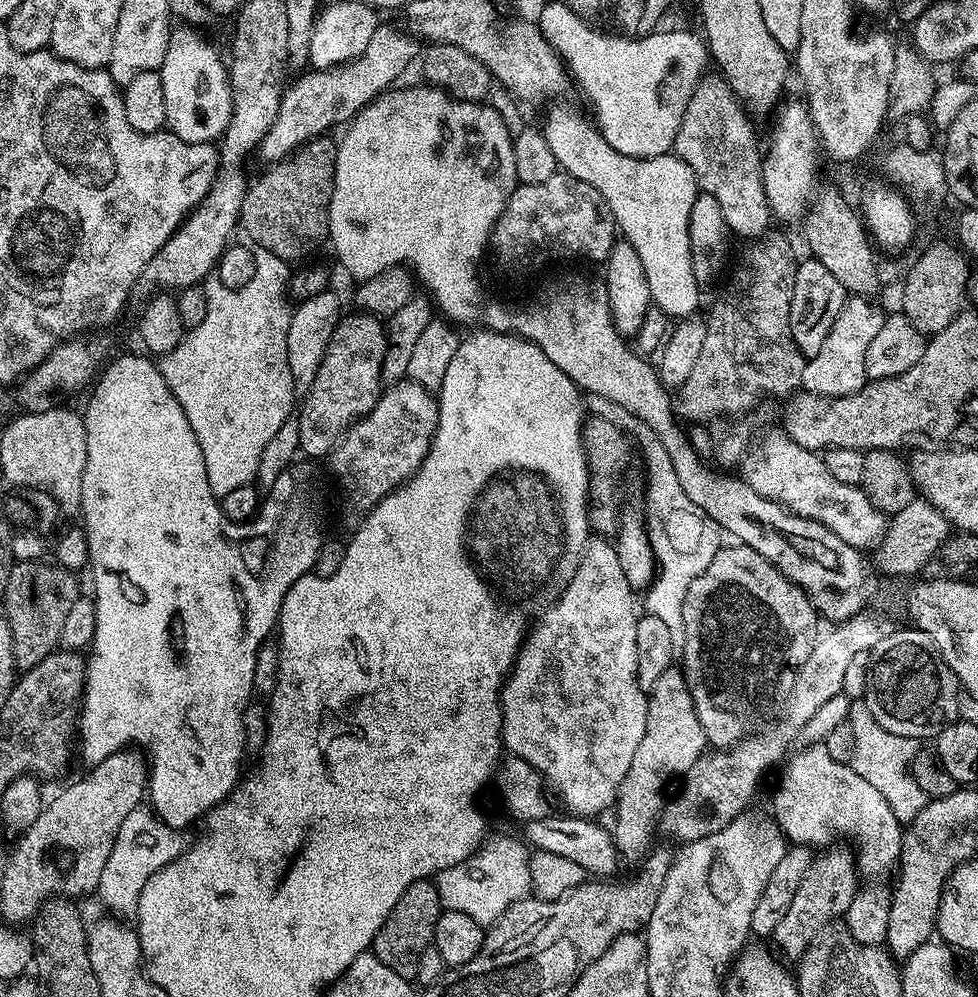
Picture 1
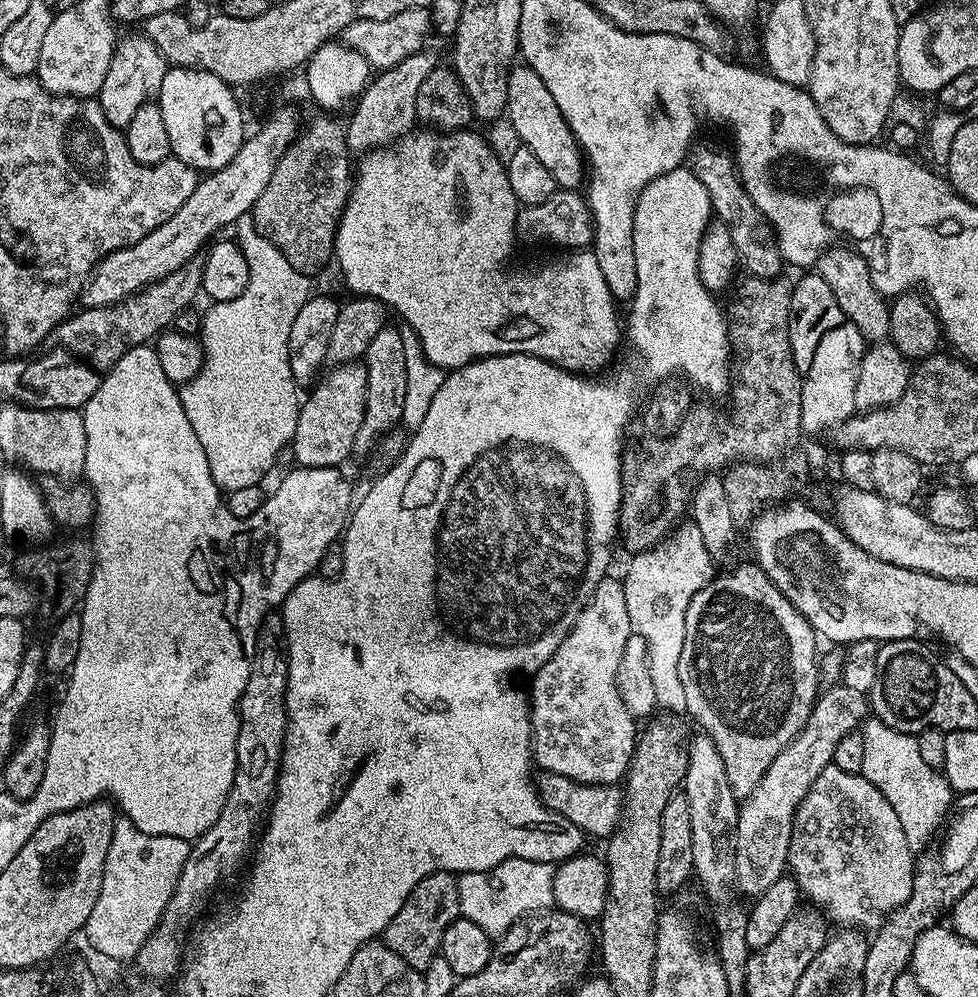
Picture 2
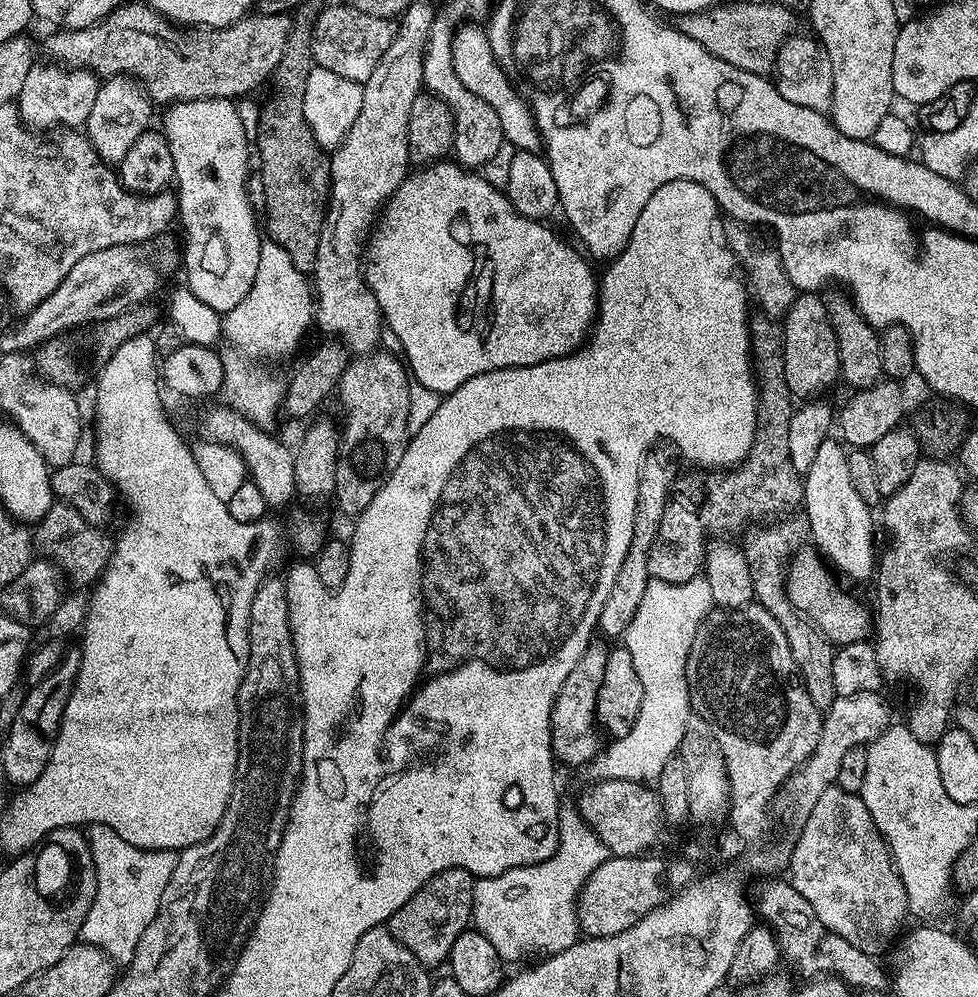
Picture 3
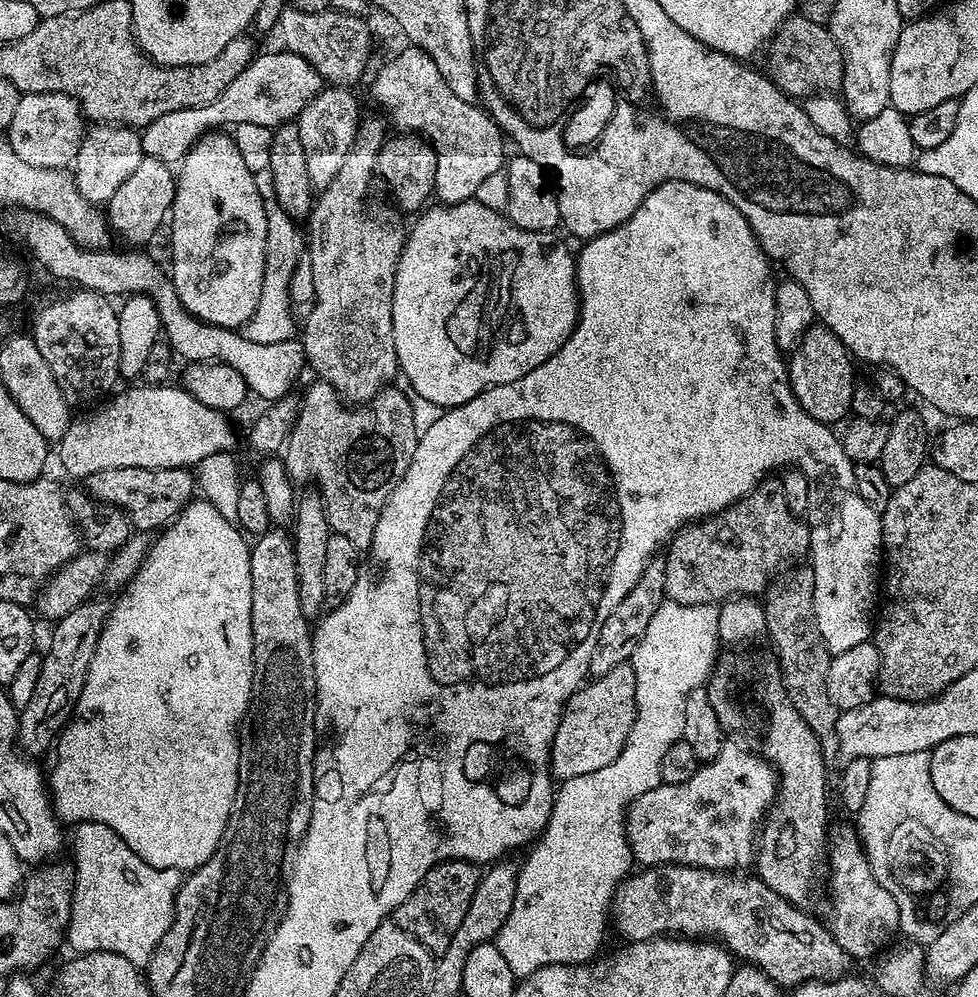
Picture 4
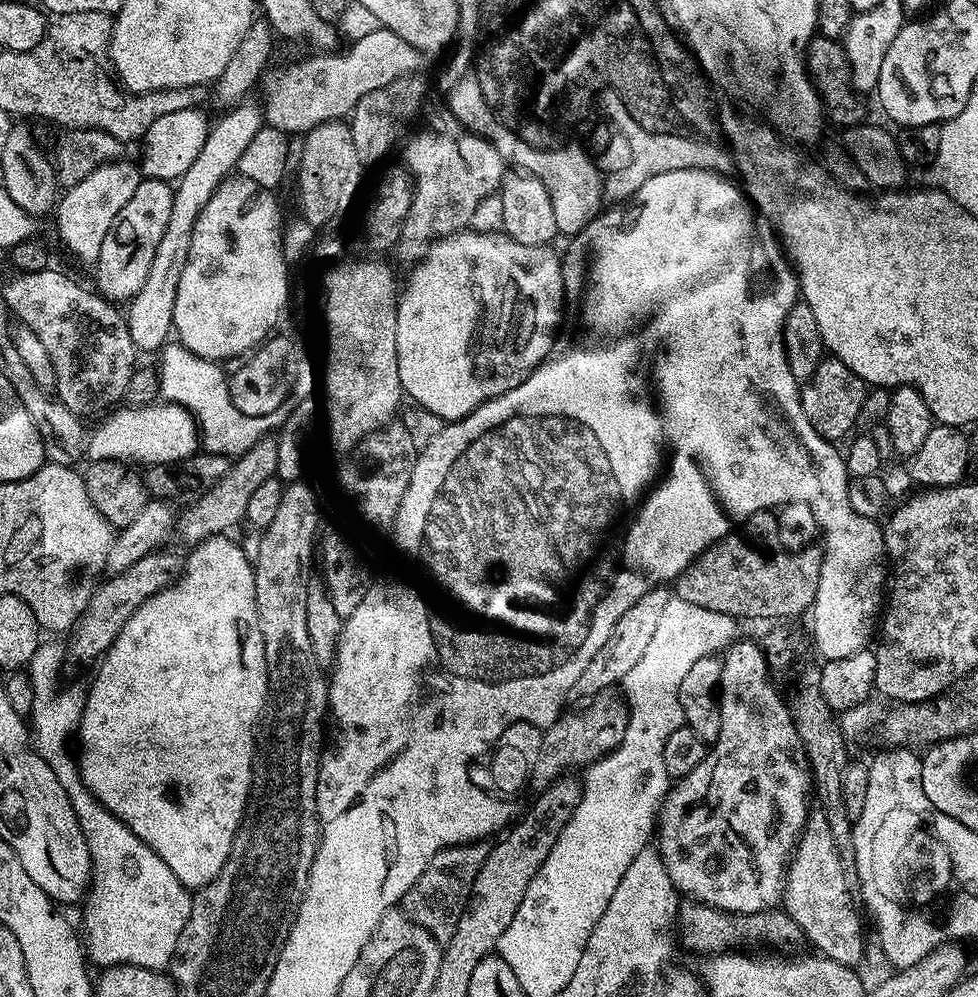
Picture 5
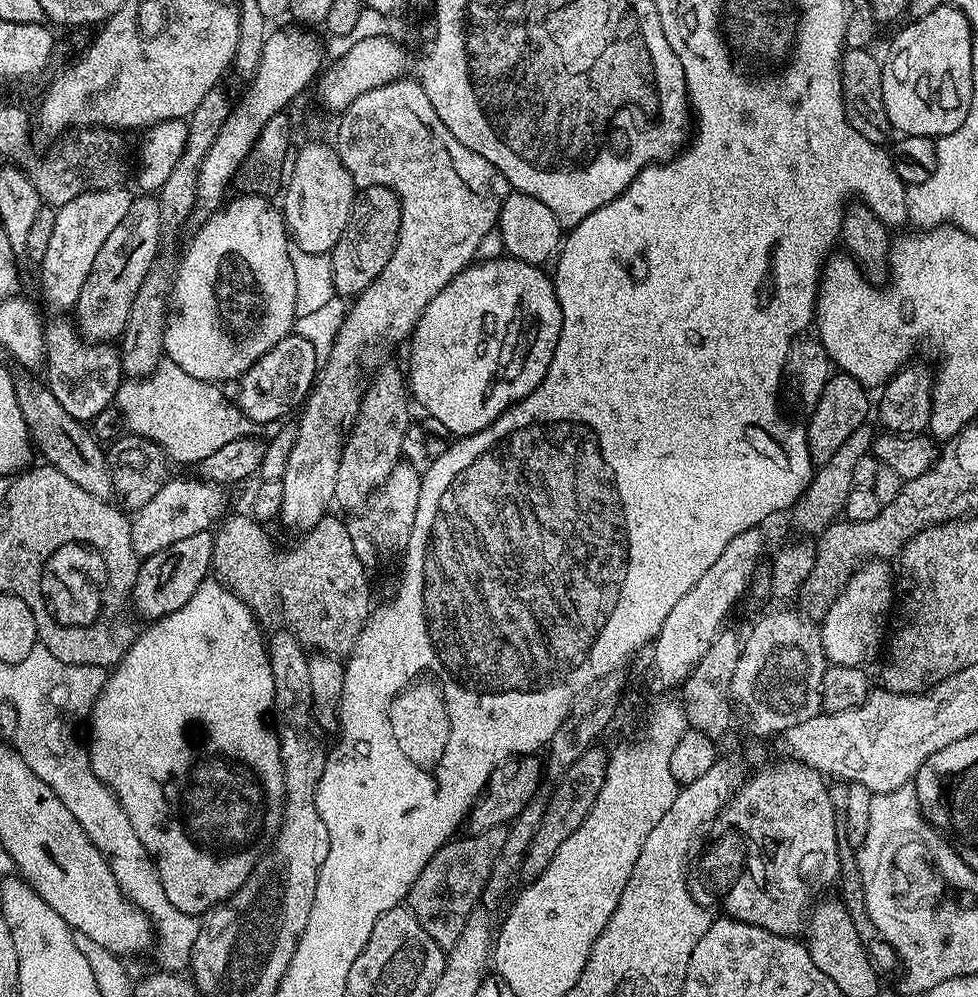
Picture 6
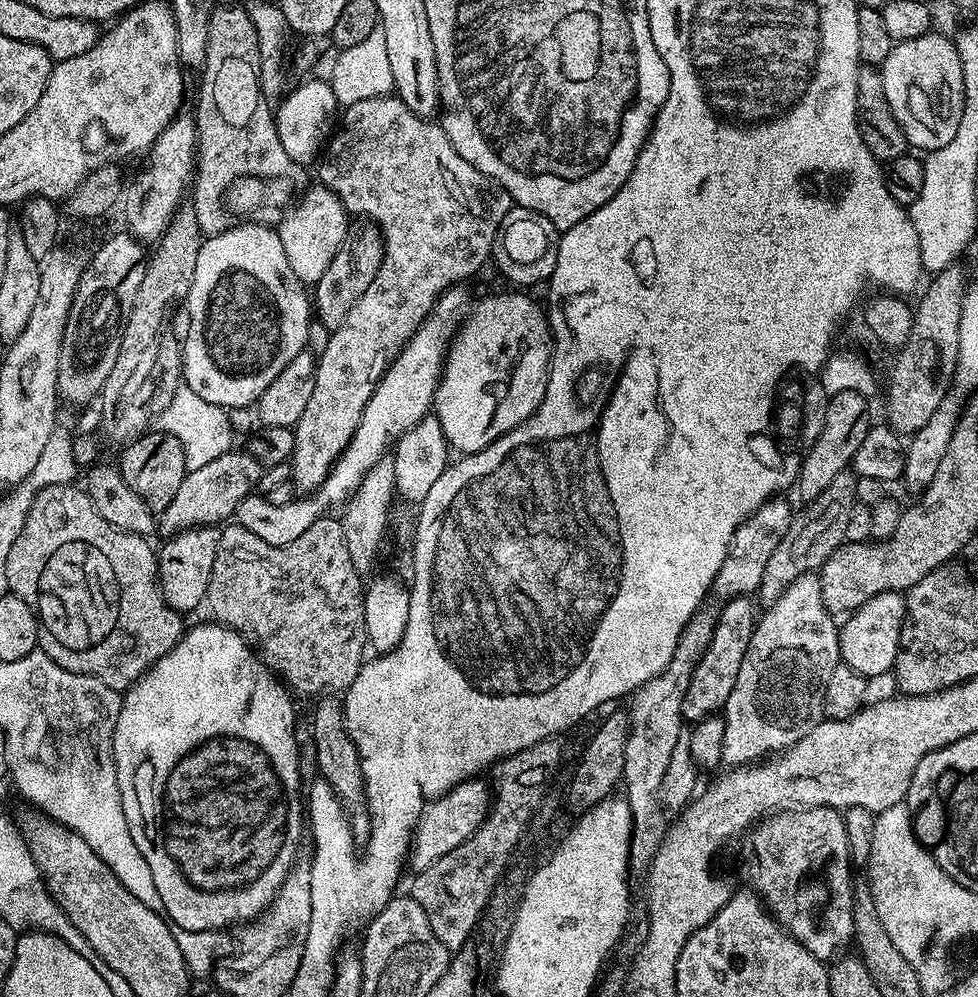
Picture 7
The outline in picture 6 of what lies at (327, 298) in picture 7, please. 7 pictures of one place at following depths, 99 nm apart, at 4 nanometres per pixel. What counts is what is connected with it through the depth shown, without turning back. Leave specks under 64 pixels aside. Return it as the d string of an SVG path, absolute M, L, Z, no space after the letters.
M370 186L357 191L356 201L350 210L350 222L346 222L346 230L342 230L342 238L332 248L332 286L331 291L343 298L360 296L374 281L382 270L386 270L386 262L394 254L400 237L400 200L396 193L386 186Z

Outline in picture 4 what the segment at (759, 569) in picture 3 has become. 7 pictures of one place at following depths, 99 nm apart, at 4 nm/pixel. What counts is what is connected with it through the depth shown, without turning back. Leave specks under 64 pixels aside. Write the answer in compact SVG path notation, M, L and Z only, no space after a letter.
M799 565L799 570L783 573L765 589L764 605L765 633L774 642L776 659L780 663L784 685L799 716L806 722L819 740L825 761L835 761L840 752L837 722L841 710L833 704L826 687L826 673L832 654L818 632L815 614L816 574L815 567Z

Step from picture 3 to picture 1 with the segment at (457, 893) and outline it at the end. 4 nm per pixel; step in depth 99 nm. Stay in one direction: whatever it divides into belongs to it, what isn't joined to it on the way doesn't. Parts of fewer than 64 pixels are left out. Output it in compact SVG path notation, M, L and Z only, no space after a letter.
M431 879L419 880L406 886L406 890L402 890L402 898L394 902L394 910L390 910L386 922L382 922L378 934L372 940L372 955L378 958L378 962L390 966L394 974L402 974L402 978L415 981L422 950L433 947L434 926L438 926L441 911L438 890Z

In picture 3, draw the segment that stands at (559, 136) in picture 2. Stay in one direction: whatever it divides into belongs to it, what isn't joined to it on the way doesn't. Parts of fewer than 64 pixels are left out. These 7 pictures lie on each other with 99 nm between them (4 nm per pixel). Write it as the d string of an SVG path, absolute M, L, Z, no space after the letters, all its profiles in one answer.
M468 22L465 25L465 28L450 40L452 65L454 74L458 74L458 82L462 82L462 86L466 86L470 94L494 106L494 114L498 114L498 122L502 122L505 141L509 145L513 144L511 146L513 149L521 152L540 152L542 141L540 132L536 129L536 118L529 101L525 97L524 100L520 97L520 92L512 85L511 78L504 73L504 68L500 65L501 57L496 56L488 44L487 31L474 22Z

